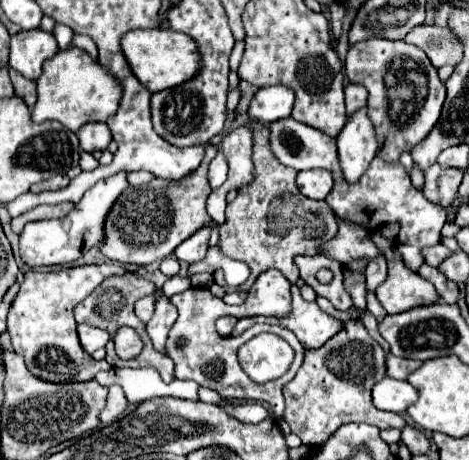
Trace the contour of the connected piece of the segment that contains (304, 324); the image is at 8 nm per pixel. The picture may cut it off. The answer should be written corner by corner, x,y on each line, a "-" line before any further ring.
293,285
291,295
293,295
293,303
291,303
289,315
239,319
233,329
233,335
241,335
247,327
251,327
255,323
275,323
275,325
281,325
281,327
293,331
305,349
319,349
321,345
325,345
325,341
329,341
333,335
337,335
337,331
341,331
343,323
339,319
327,315
325,311
321,311
315,301
313,303
303,301
299,287

